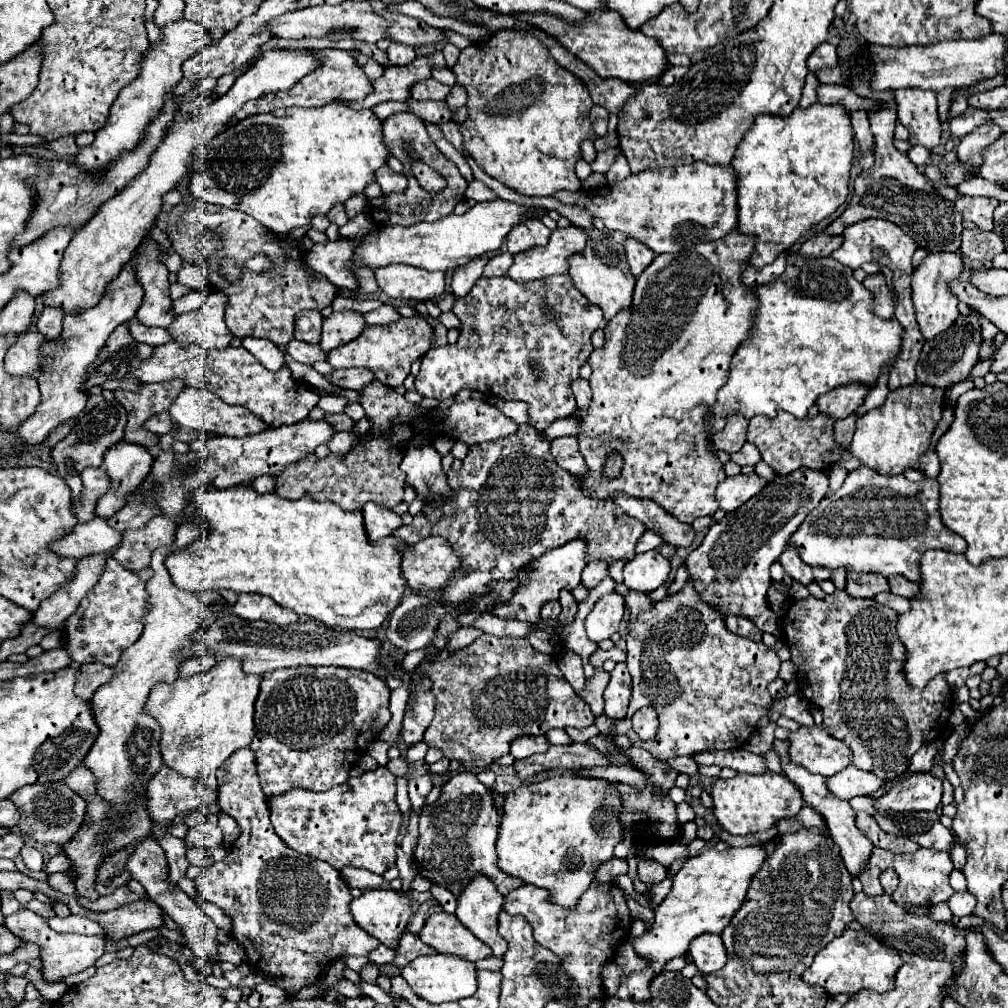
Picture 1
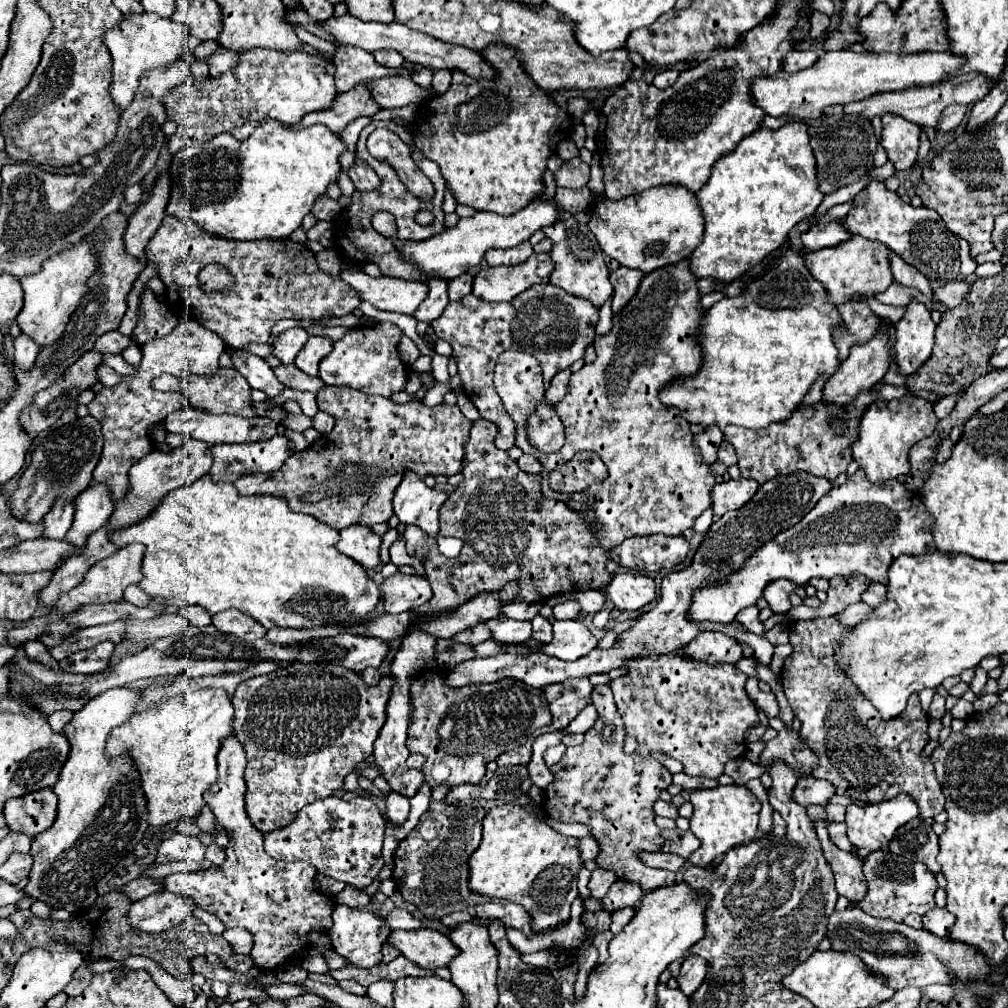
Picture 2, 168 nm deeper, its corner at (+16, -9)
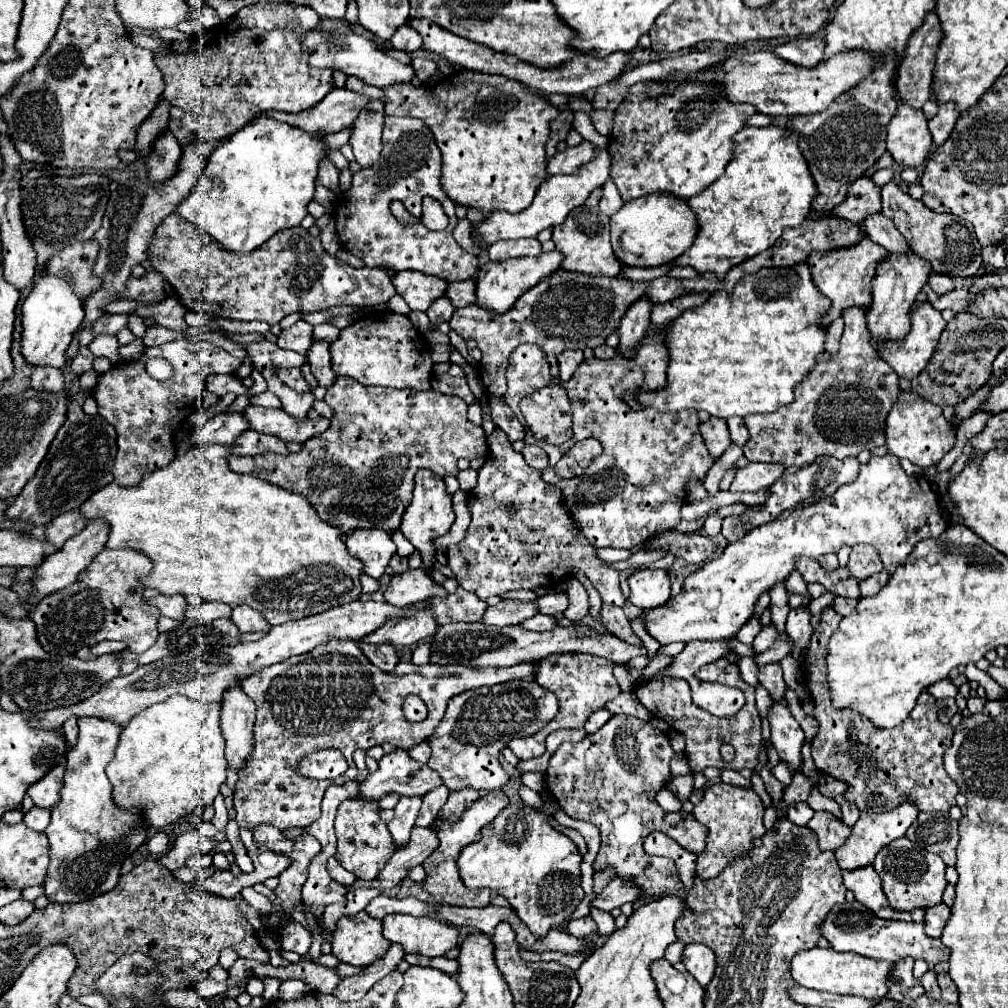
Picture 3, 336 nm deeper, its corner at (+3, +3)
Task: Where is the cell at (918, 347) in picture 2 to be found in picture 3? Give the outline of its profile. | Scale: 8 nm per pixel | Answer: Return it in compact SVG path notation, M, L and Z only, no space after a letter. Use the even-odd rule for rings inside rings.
M915 301L913 307L911 307L911 329L909 333L905 335L903 341L895 341L893 343L893 351L881 351L879 347L879 355L893 367L893 371L899 375L899 377L905 377L905 379L913 379L917 377L929 363L929 359L933 357L933 351L935 351L935 345L945 329L945 321L941 317L941 313L937 309L931 307L931 303L919 303Z

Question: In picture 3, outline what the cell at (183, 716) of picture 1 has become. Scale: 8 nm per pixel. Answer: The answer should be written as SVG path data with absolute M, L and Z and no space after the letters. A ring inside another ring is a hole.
M175 695L135 715L135 719L129 721L129 725L121 731L115 757L107 765L107 775L113 783L113 801L117 803L117 807L137 807L145 817L145 825L159 831L169 823L191 815L195 809L211 805L219 793L221 783L225 783L227 779L225 741L219 727L219 709L219 703L201 705Z

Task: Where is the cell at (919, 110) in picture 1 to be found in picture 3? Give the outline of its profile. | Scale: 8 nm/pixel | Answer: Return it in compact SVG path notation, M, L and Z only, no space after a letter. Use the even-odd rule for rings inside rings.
M899 103L897 113L893 115L893 119L887 125L887 151L891 153L893 161L901 167L919 167L929 151L931 151L931 135L927 129L927 119L923 115L923 111L913 111L913 107L905 107L905 103Z

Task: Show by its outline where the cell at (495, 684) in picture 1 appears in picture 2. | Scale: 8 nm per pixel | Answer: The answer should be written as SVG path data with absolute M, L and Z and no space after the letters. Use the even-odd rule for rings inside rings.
M428 669L412 681L412 701L412 731L406 745L426 757L422 771L430 787L480 783L490 761L500 753L518 749L530 733L552 723L544 691L530 689L516 679L452 689L446 687L446 671Z

